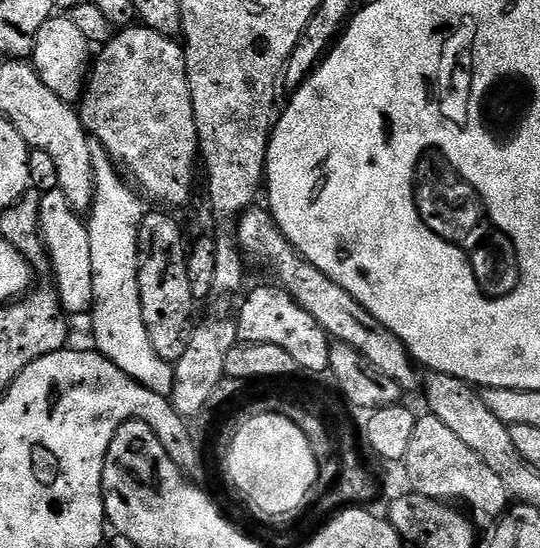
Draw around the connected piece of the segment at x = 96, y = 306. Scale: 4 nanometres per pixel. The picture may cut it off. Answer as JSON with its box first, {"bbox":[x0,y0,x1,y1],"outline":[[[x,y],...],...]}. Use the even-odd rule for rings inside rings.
{"bbox":[86,154,176,397],"outline":[[[97,154],[93,158],[92,169],[94,197],[86,215],[86,224],[93,265],[90,314],[94,321],[96,350],[146,389],[165,397],[171,396],[176,368],[154,353],[154,345],[150,345],[150,333],[146,333],[146,321],[142,317],[142,297],[138,285],[138,237],[146,208],[140,204],[141,196],[125,182],[107,155]]]}

